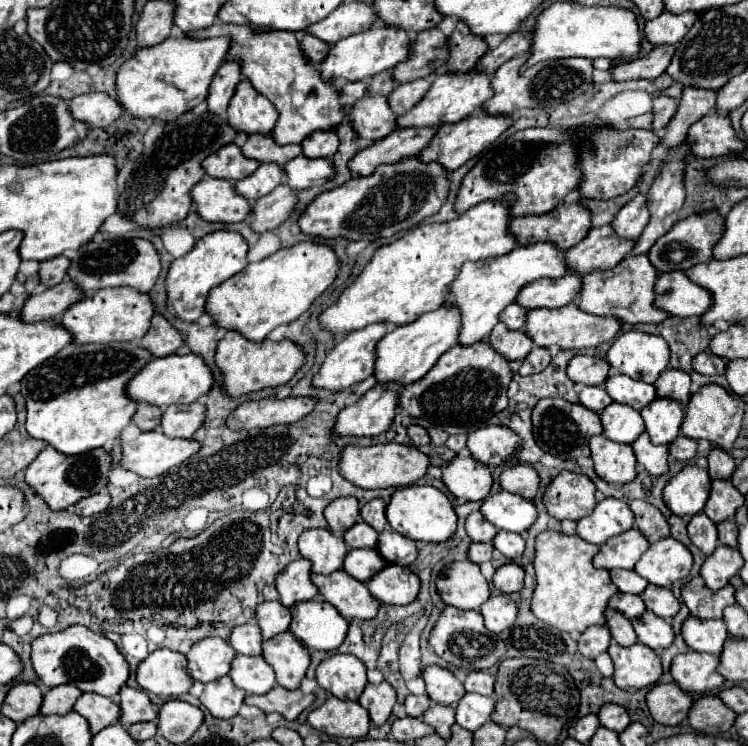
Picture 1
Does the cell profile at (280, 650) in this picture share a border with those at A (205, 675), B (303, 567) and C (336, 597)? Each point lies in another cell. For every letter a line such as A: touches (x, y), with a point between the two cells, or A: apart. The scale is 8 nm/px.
A: apart
B: apart
C: apart

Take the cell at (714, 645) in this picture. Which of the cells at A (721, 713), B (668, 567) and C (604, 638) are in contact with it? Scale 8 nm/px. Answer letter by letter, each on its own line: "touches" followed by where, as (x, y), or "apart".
A: apart
B: apart
C: apart

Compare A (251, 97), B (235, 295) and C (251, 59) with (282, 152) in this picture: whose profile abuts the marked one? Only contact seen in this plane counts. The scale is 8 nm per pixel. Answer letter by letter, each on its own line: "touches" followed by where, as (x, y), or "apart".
A: touches (259, 133)
B: apart
C: touches (283, 144)

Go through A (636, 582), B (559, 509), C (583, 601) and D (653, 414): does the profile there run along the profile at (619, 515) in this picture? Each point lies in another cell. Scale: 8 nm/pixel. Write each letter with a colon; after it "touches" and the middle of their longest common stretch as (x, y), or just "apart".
A: apart
B: touches (588, 513)
C: touches (587, 541)
D: apart

